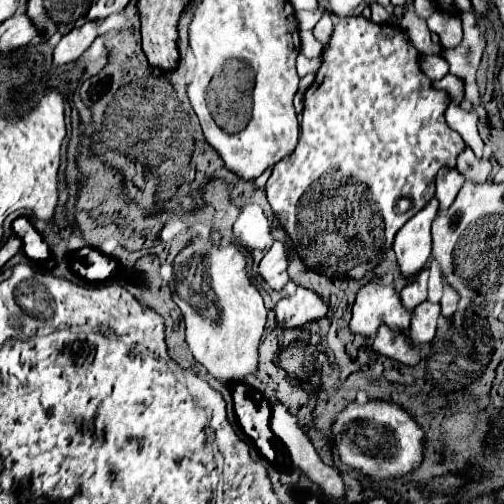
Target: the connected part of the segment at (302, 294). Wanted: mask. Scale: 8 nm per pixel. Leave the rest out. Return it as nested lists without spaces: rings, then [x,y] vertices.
[[[298,287],[292,297],[282,299],[276,305],[276,323],[284,329],[294,329],[310,321],[322,319],[326,311],[328,311],[326,303],[316,293],[312,293],[310,289]]]

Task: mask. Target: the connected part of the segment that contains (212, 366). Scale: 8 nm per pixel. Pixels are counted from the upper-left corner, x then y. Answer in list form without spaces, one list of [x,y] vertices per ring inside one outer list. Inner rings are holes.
[[[196,237],[186,249],[182,249],[174,259],[174,301],[182,309],[186,323],[186,343],[194,359],[208,369],[208,373],[230,387],[232,383],[242,383],[248,375],[258,371],[258,345],[266,325],[266,307],[260,291],[252,285],[246,273],[246,257],[236,245],[226,249],[214,247],[210,241]]]

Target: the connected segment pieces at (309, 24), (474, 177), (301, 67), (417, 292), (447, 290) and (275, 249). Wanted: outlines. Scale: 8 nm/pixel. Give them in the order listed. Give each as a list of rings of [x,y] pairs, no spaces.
[[[320,5],[320,9],[318,11],[306,11],[306,13],[296,13],[296,23],[298,23],[298,29],[300,31],[310,31],[316,23],[318,23],[318,19],[322,17],[322,13],[324,13],[326,9]]]
[[[466,147],[466,151],[458,159],[458,173],[464,175],[464,179],[472,183],[484,183],[490,175],[490,169],[492,169],[490,161],[486,157],[476,159],[470,147]]]
[[[298,55],[296,59],[296,69],[298,69],[298,75],[304,77],[306,73],[315,74],[321,65],[321,56],[313,59],[306,59],[304,55]]]
[[[422,269],[412,281],[406,283],[406,287],[400,291],[402,305],[408,311],[414,311],[420,303],[426,301],[426,281],[428,281],[428,269]]]
[[[444,283],[444,295],[442,295],[442,301],[440,301],[442,317],[444,317],[444,319],[452,319],[452,315],[456,313],[458,299],[460,299],[458,293],[452,291],[452,287],[448,287],[448,283]]]
[[[274,241],[274,245],[270,247],[270,251],[262,257],[260,265],[258,265],[258,275],[274,289],[274,291],[282,291],[284,285],[288,283],[288,257],[286,257],[286,247],[280,241]]]

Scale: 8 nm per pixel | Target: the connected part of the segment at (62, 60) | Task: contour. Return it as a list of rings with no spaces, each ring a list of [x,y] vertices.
[[[84,23],[84,27],[74,27],[68,35],[60,39],[52,53],[52,69],[76,61],[96,39],[96,23]]]

